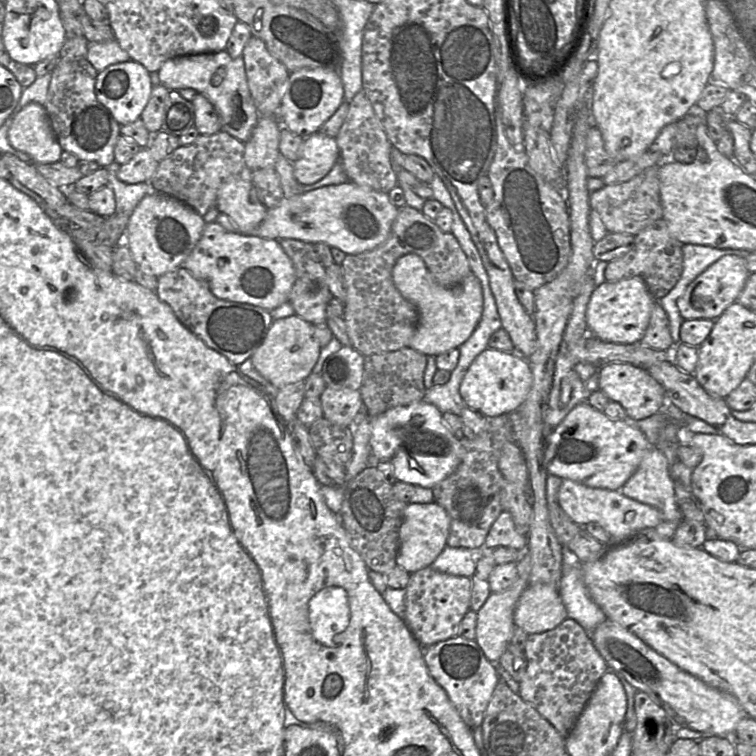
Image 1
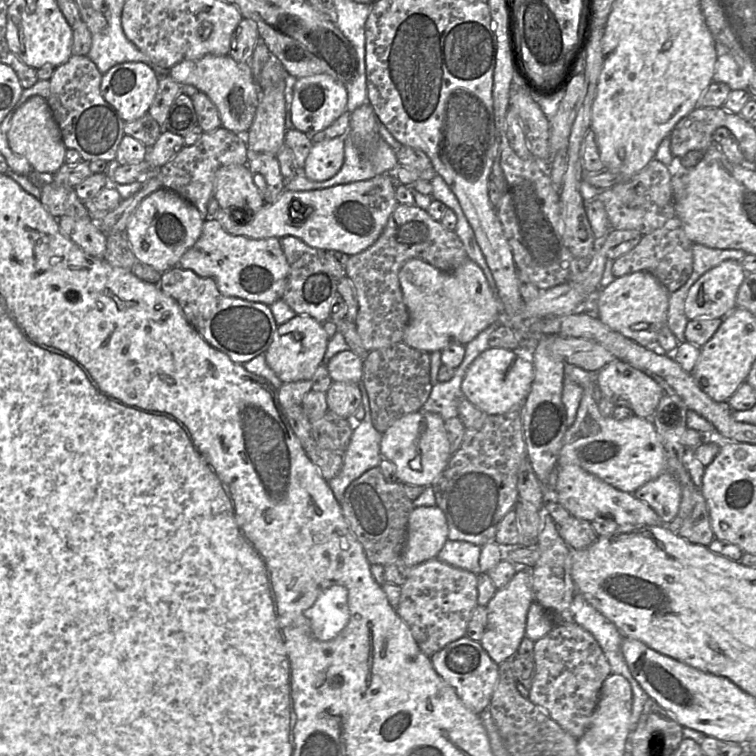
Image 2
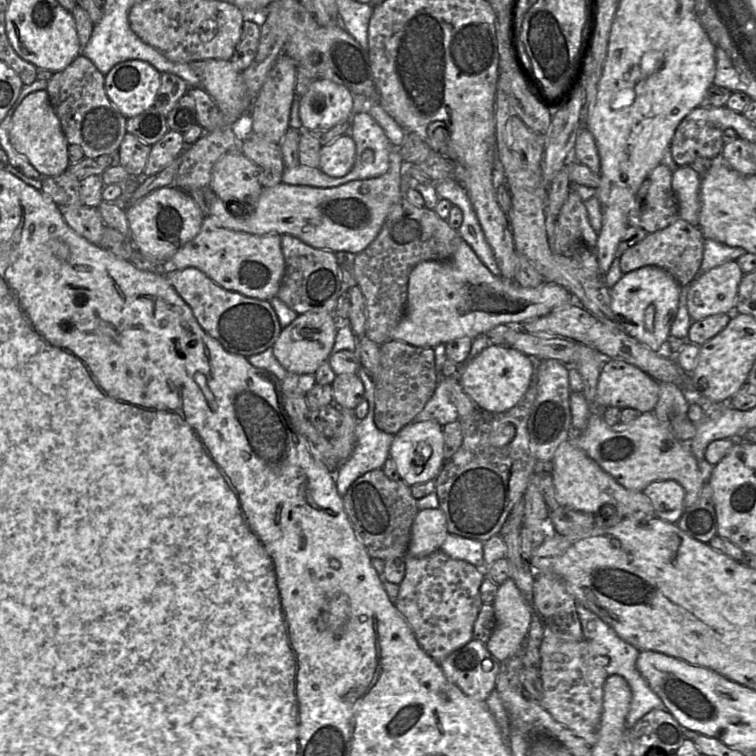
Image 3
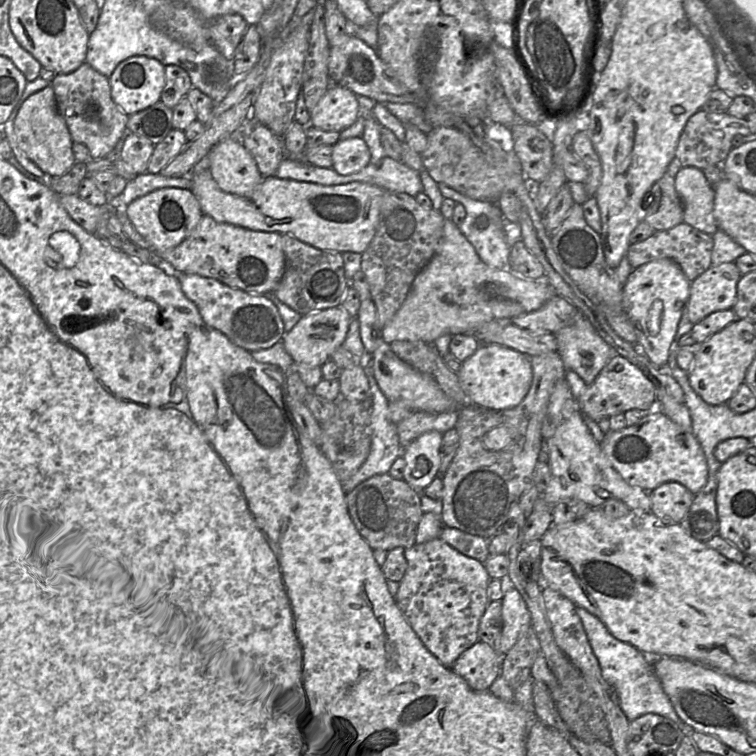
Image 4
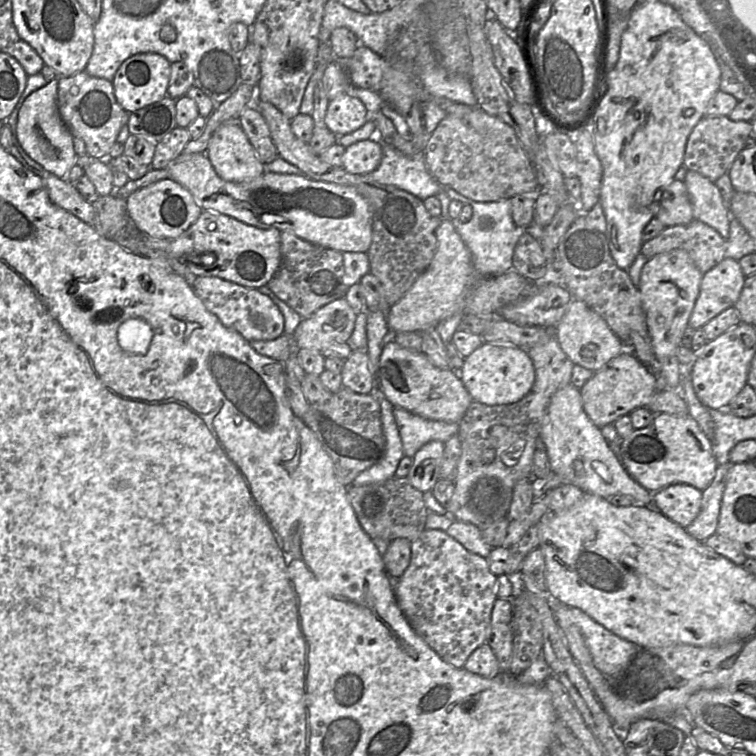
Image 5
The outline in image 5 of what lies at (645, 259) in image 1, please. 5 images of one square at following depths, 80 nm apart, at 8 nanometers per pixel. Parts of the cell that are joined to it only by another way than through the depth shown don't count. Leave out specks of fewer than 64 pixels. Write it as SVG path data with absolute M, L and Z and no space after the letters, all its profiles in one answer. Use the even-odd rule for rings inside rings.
M695 219L688 224L665 227L659 235L643 243L640 253L650 259L657 254L673 249L684 249L687 251L696 267L703 274L725 258L724 238L711 226Z

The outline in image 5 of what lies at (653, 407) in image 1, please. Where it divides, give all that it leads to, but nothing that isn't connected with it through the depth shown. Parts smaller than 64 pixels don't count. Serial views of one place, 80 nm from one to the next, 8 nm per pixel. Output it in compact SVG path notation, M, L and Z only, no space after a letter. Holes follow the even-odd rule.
M624 350L596 371L580 389L581 401L589 419L599 428L613 424L619 417L640 407L647 407L657 392L652 371L630 350Z

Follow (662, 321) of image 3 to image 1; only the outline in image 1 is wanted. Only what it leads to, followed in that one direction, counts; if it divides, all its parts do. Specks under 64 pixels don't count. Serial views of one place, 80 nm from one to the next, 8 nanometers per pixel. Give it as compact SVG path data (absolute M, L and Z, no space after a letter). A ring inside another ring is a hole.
M639 276L617 282L605 281L594 289L587 306L588 333L607 342L639 343L648 327L654 303L646 283Z

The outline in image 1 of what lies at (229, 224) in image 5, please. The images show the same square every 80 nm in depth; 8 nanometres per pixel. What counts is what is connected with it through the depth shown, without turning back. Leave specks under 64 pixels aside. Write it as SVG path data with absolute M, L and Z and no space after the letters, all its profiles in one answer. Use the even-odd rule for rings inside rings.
M216 221L206 223L201 238L181 267L207 282L217 298L268 311L288 302L296 280L294 265L278 240L228 232Z

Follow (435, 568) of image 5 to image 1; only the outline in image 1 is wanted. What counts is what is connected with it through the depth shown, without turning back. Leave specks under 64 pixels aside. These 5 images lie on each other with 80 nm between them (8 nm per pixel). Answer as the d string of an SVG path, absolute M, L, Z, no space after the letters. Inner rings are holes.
M431 566L410 574L404 621L422 649L458 636L460 622L470 611L471 591L471 578L442 573Z

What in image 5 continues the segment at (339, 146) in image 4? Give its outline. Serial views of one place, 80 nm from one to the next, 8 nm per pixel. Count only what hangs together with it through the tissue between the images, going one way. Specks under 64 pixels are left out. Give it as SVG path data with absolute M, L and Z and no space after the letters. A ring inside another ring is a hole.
M371 139L362 140L345 148L342 168L351 174L367 174L379 166L381 159L380 143Z

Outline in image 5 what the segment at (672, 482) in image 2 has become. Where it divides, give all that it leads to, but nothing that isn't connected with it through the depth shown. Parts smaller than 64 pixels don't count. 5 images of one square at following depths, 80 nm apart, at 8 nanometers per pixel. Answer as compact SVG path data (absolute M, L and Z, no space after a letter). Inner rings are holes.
M678 483L656 492L652 502L664 516L687 528L701 510L702 496L703 491L694 486Z

